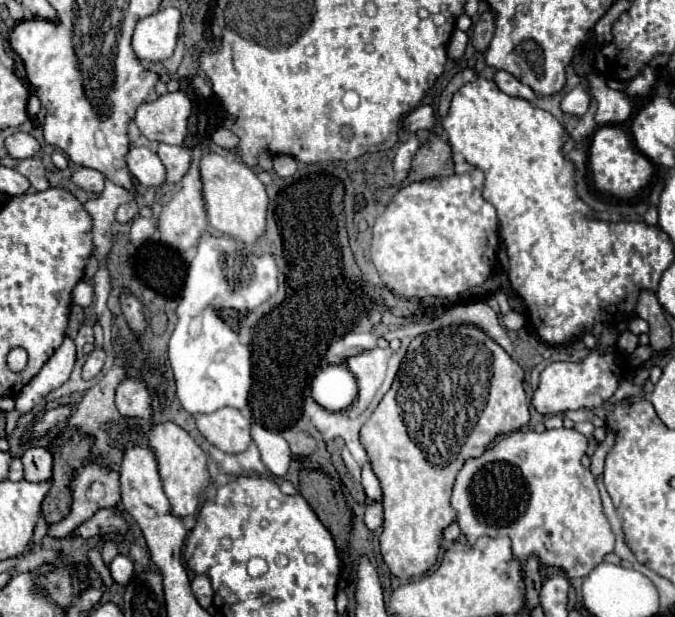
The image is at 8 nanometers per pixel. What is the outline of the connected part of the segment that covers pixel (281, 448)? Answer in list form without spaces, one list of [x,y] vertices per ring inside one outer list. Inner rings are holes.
[[[255,423],[251,425],[251,437],[261,451],[261,459],[267,465],[267,469],[273,475],[283,477],[291,463],[291,451],[289,451],[287,441],[281,435],[277,435],[261,425],[255,425]]]

